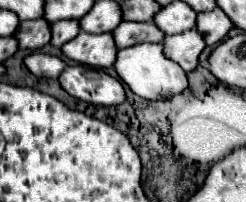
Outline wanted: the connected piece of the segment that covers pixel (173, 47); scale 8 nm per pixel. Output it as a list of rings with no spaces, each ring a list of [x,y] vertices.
[[[188,30],[184,34],[166,36],[164,46],[166,46],[166,54],[172,60],[176,60],[184,68],[184,72],[192,72],[198,64],[198,56],[206,48],[206,42],[198,30]]]

